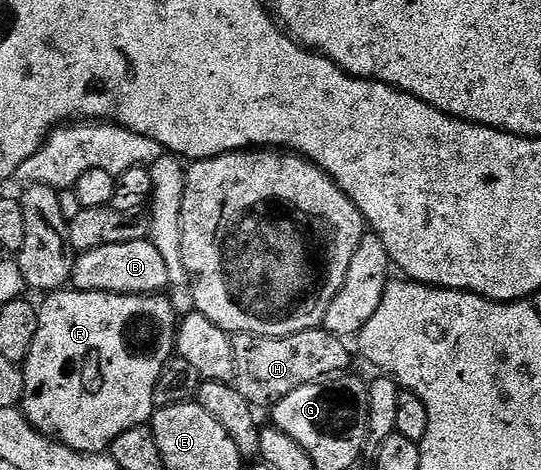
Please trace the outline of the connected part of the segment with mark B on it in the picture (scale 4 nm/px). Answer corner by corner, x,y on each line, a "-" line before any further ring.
142,238
129,240
129,244
105,244
105,248
82,251
75,259
70,285
81,292
157,294
171,286
171,277
161,252
147,238

